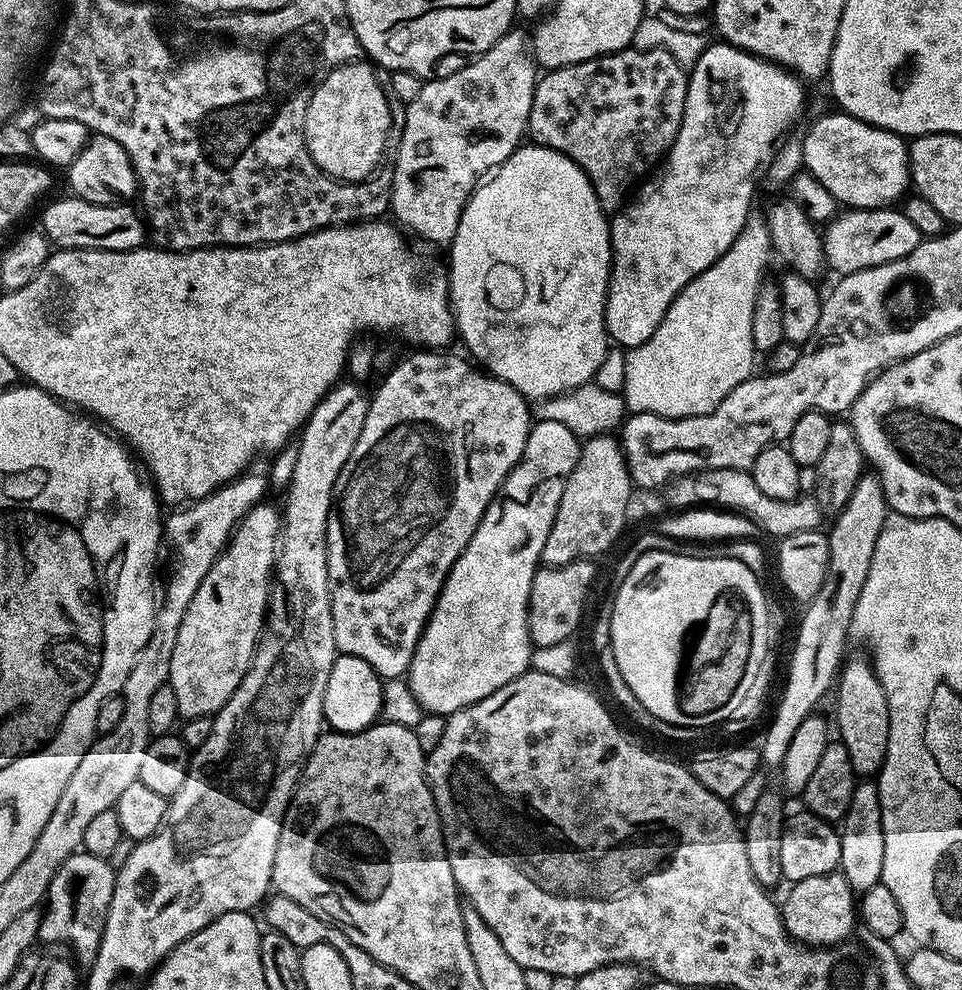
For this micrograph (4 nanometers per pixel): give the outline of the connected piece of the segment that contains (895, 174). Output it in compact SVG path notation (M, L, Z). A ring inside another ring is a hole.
M843 110L835 111L818 117L809 126L808 133L803 133L803 167L834 194L837 205L849 209L895 205L910 188L905 137L862 122Z

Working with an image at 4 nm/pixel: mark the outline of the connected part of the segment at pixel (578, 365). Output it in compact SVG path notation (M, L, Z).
M525 143L517 148L506 162L495 169L477 187L462 210L462 218L458 222L458 230L450 245L452 264L447 265L448 294L452 305L454 328L464 339L468 347L467 355L483 371L498 377L502 382L514 386L529 401L537 402L549 396L558 396L564 392L574 391L575 388L589 383L598 368L602 365L603 356L610 347L610 337L604 325L604 311L608 297L608 279L612 273L612 230L609 217L598 202L598 194L592 183L580 167L570 158L549 148L541 148L539 144Z

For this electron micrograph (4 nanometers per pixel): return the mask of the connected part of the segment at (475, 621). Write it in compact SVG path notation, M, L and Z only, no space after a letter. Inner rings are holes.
M536 420L529 427L528 441L524 447L524 453L519 462L510 470L510 474L502 482L502 486L496 491L496 496L490 502L490 506L486 506L486 514L482 514L482 522L478 522L478 530L474 530L474 534L470 538L470 542L462 550L462 554L454 562L454 566L448 571L448 576L444 579L444 585L440 587L440 593L436 599L434 610L430 614L430 618L426 622L426 626L420 635L418 646L414 650L414 658L410 662L406 679L410 690L414 694L414 698L420 703L421 709L425 713L433 712L439 718L447 718L453 716L458 710L462 710L466 706L470 706L474 702L478 702L482 698L486 698L490 694L494 694L494 690L498 690L502 686L506 686L506 682L510 682L514 678L518 678L523 672L529 671L532 663L532 649L534 647L530 634L528 633L528 599L530 598L530 586L537 568L541 567L542 546L546 546L546 534L550 534L550 526L554 526L554 518L558 510L558 502L562 498L562 490L566 486L566 482L570 478L570 474L574 470L574 466L578 462L578 454L582 440L571 433L566 426L559 422Z

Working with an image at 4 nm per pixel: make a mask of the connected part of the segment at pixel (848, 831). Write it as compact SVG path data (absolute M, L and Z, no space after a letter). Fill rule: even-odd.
M864 778L857 783L854 794L850 798L850 810L846 810L843 820L839 821L840 833L840 871L850 882L853 893L862 894L870 890L870 886L882 881L882 862L886 858L886 838L882 826L882 802L880 801L880 786L875 779Z

